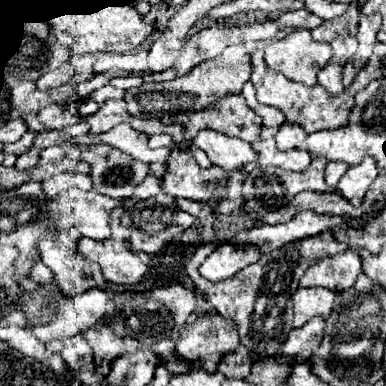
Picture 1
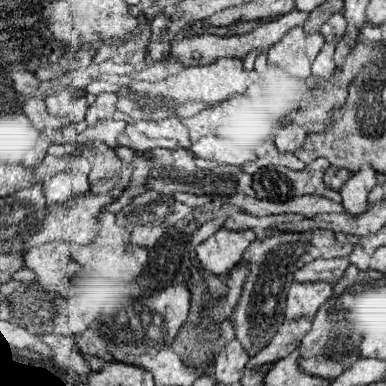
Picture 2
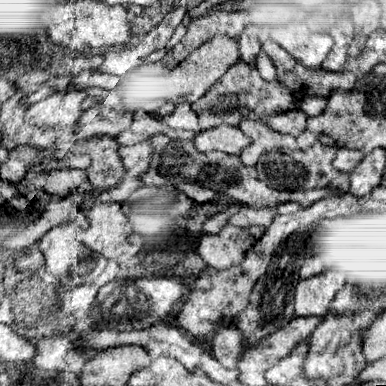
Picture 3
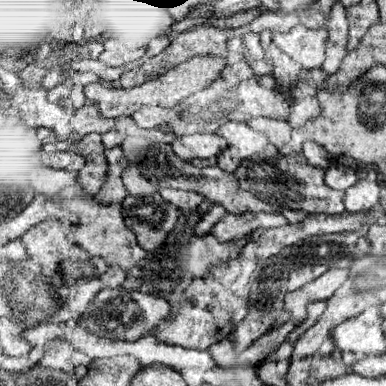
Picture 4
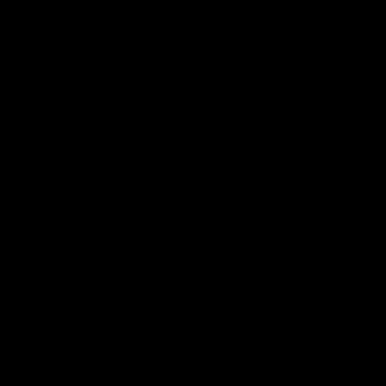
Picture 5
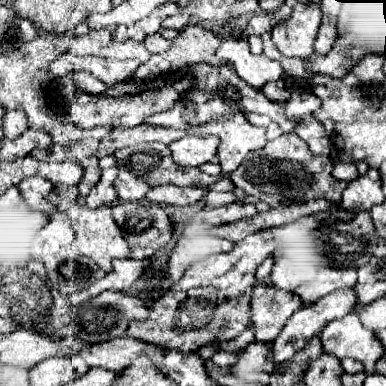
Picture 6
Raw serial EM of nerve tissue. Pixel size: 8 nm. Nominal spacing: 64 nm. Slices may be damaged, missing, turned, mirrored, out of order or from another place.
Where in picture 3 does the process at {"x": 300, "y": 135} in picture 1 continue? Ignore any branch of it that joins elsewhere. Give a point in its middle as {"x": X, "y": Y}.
{"x": 293, "y": 123}

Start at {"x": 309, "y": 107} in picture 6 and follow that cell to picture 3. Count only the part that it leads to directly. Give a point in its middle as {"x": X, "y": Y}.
{"x": 313, "y": 108}

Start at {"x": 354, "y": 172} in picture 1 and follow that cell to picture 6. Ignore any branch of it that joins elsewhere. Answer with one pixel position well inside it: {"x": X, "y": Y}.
{"x": 366, "y": 192}

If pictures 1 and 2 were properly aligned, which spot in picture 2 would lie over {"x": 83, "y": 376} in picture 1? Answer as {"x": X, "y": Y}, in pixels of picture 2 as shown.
{"x": 76, "y": 374}

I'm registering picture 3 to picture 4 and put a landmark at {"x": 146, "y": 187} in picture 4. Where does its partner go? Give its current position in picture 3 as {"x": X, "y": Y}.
{"x": 155, "y": 181}

